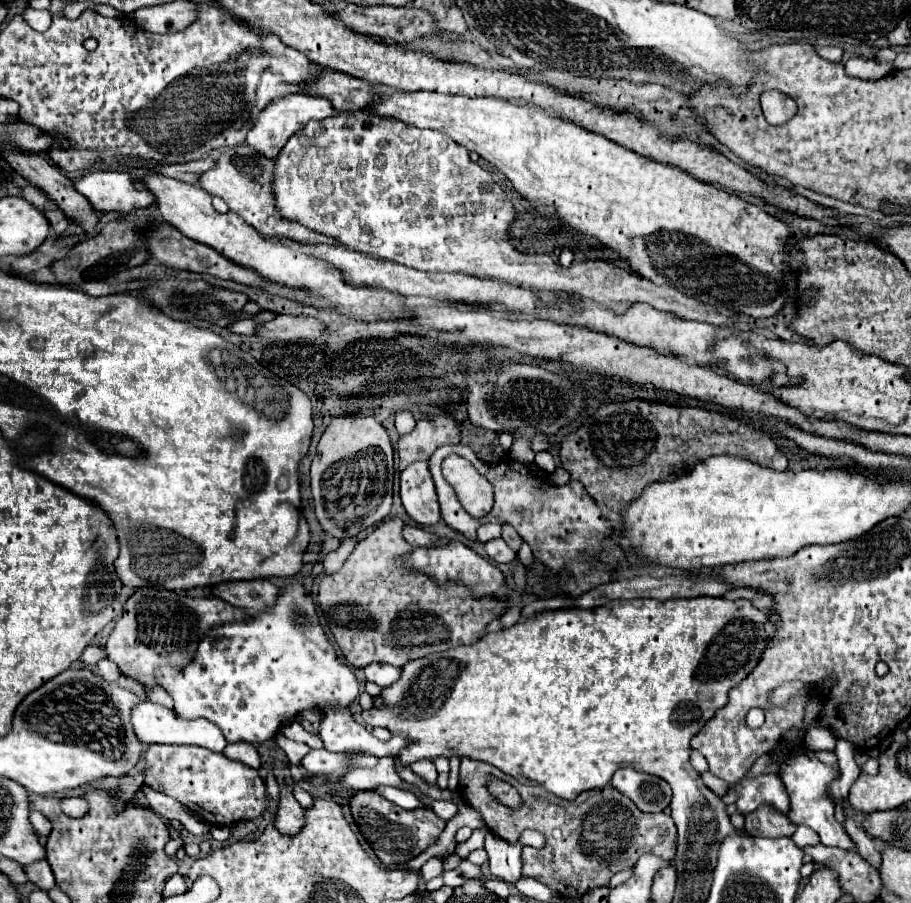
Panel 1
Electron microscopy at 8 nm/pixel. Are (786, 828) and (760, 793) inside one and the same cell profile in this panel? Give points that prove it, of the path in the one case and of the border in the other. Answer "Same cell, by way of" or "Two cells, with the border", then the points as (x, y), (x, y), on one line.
Two cells, with the border (746, 815), (749, 815), (765, 804), (772, 805), (772, 807), (776, 808), (776, 811), (788, 813)

